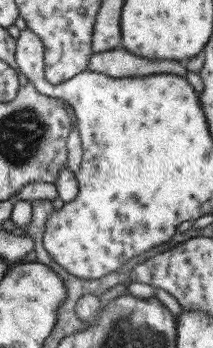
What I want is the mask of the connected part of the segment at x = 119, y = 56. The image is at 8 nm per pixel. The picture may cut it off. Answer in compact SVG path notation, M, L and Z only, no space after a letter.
M116 48L102 53L94 53L89 58L87 69L115 78L145 76L155 73L177 73L188 76L190 70L177 60L153 60L131 54L125 48Z

